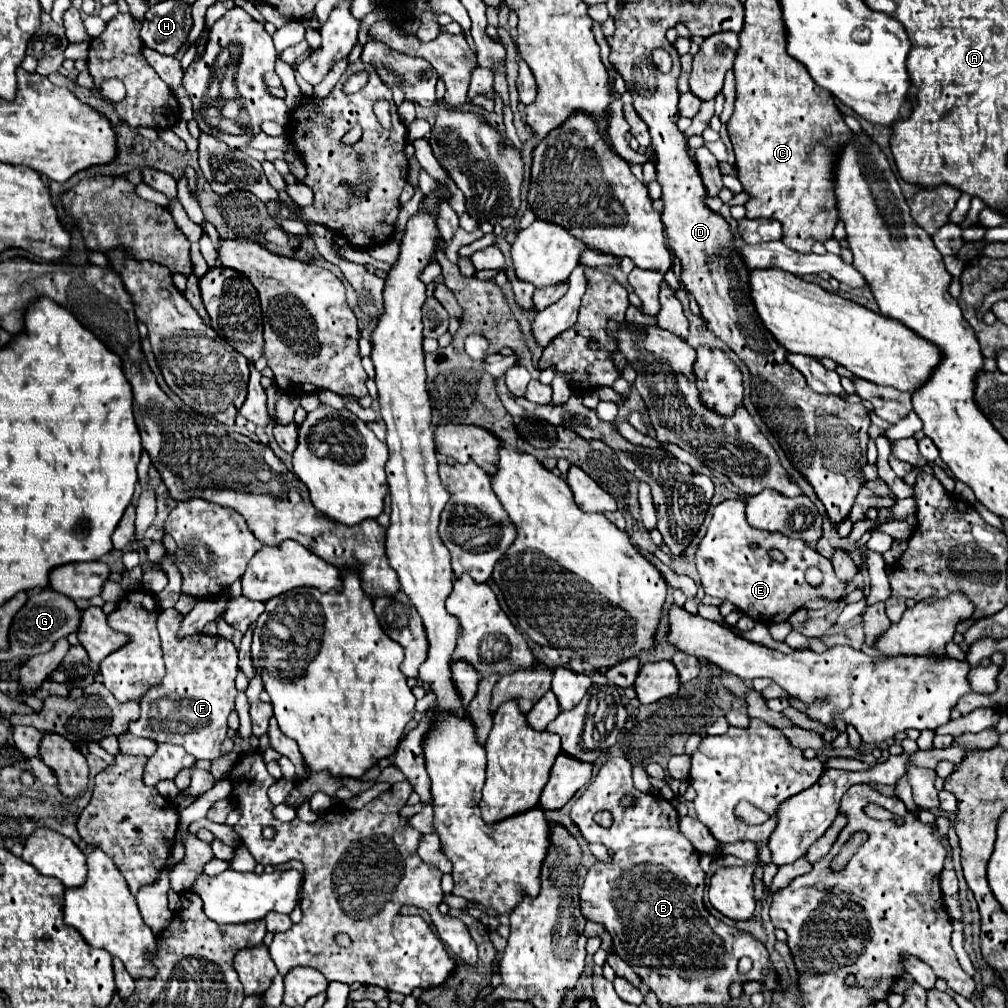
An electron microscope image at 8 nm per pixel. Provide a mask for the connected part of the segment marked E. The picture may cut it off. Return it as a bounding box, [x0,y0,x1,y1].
[696,499,846,625]

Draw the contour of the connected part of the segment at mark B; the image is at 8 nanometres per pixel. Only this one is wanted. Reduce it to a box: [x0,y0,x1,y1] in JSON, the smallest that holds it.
[570,757,778,1007]

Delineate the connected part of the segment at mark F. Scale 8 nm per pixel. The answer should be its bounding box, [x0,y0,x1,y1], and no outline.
[130,609,238,761]

